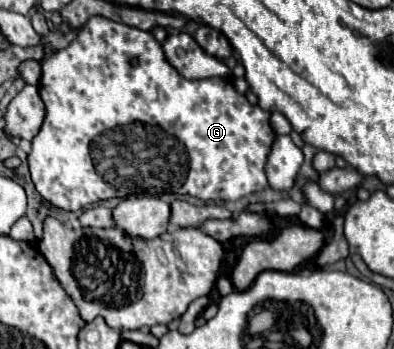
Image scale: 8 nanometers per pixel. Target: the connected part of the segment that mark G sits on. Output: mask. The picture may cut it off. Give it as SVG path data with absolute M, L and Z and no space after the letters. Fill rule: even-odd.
M93 17L93 19L89 19L89 23L83 25L83 29L69 43L69 47L55 51L41 65L43 65L43 75L41 75L37 89L45 103L45 119L43 119L39 133L31 141L31 153L27 155L27 163L29 163L31 179L33 179L37 193L51 205L55 205L63 211L79 211L79 209L89 207L103 199L111 199L111 197L125 199L129 195L141 195L141 193L145 193L145 195L163 195L163 193L191 195L191 197L197 197L203 201L237 201L245 195L251 195L251 193L257 193L257 191L263 191L269 187L267 177L265 177L265 161L267 161L269 149L275 139L275 133L269 125L271 113L263 111L257 105L251 105L245 99L245 95L235 91L235 87L229 79L209 77L209 79L193 81L193 79L181 77L175 71L175 67L167 61L161 43L157 43L151 33L141 31L137 27L129 27L125 23L115 23L111 19ZM131 59L137 59L139 63L133 67Z

